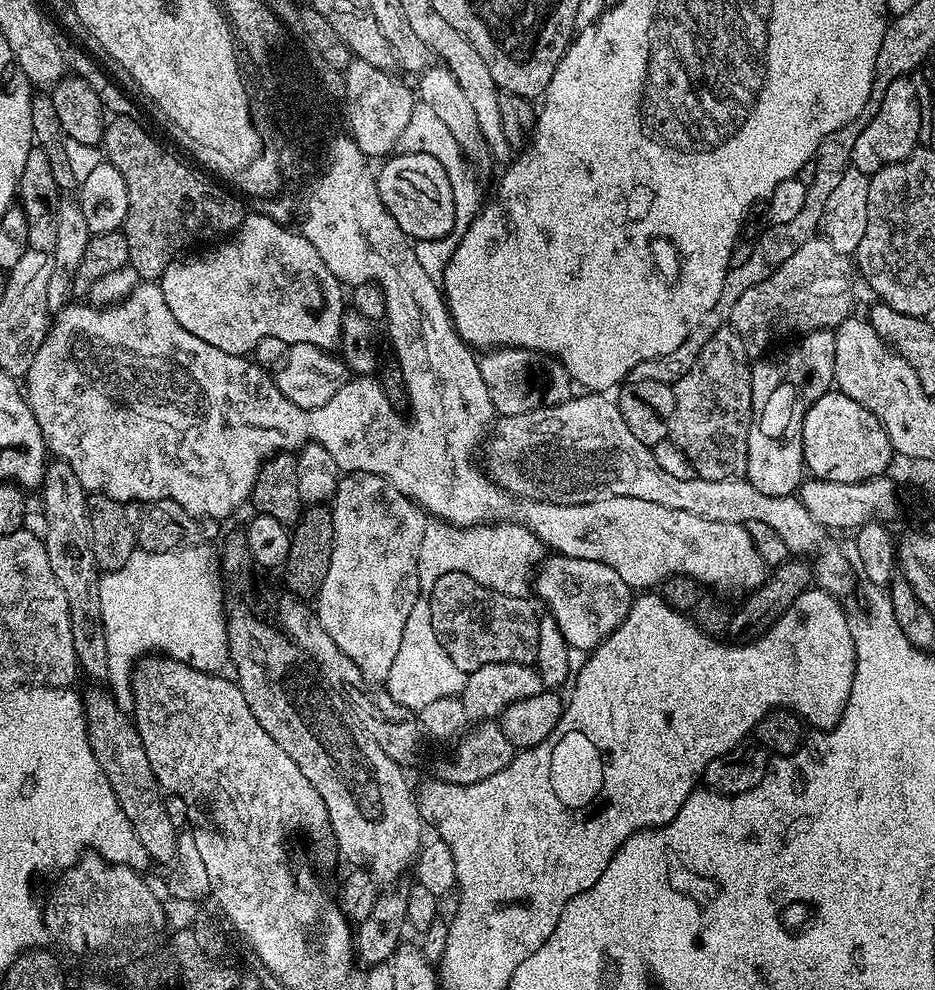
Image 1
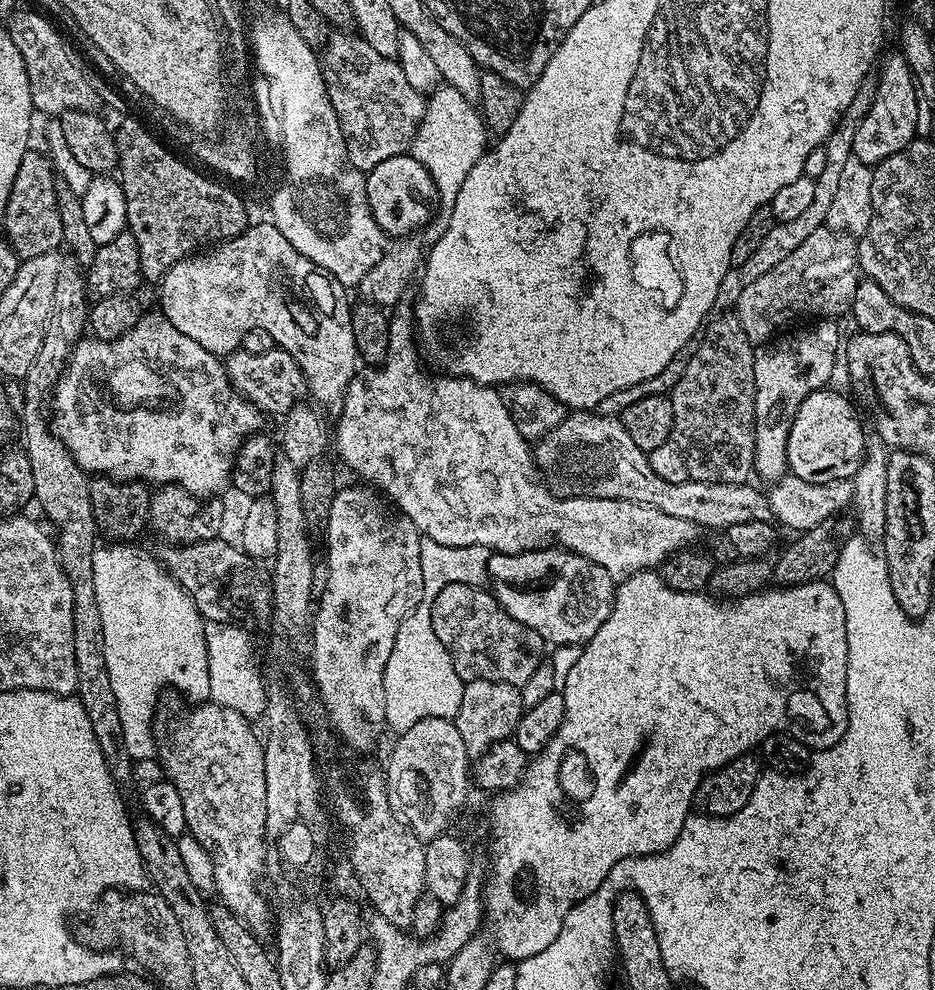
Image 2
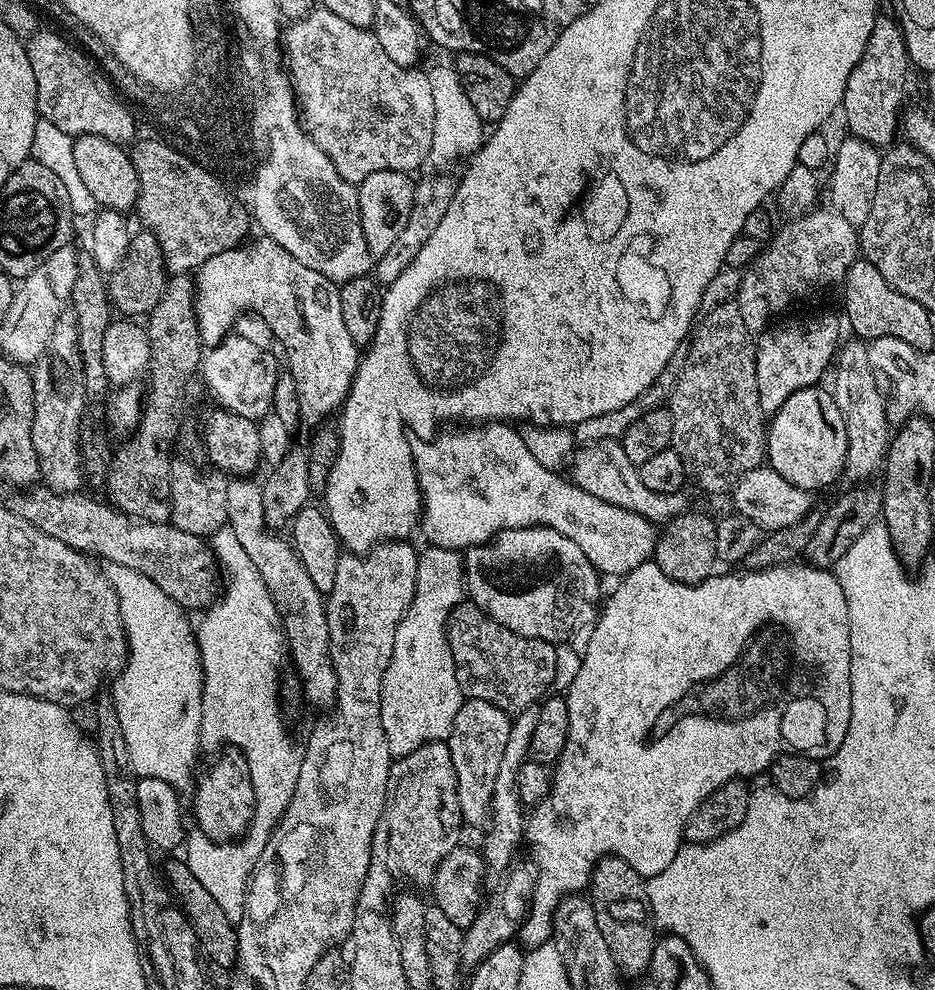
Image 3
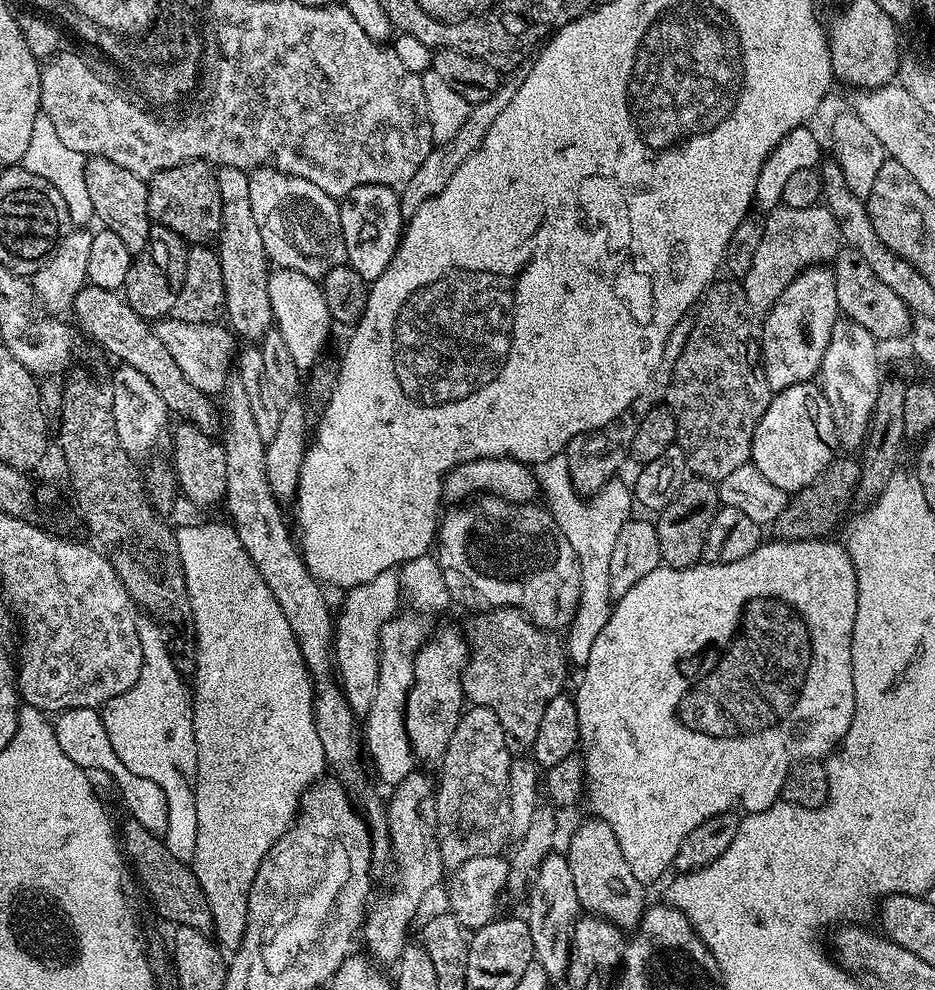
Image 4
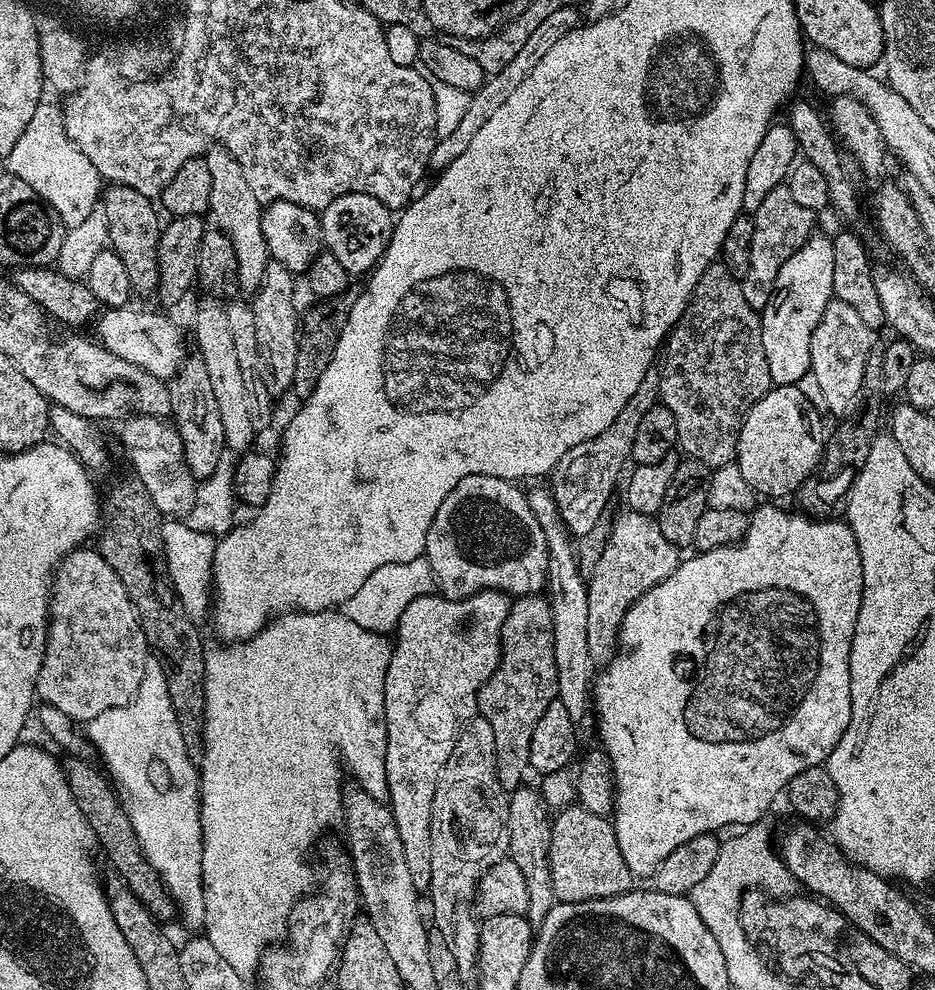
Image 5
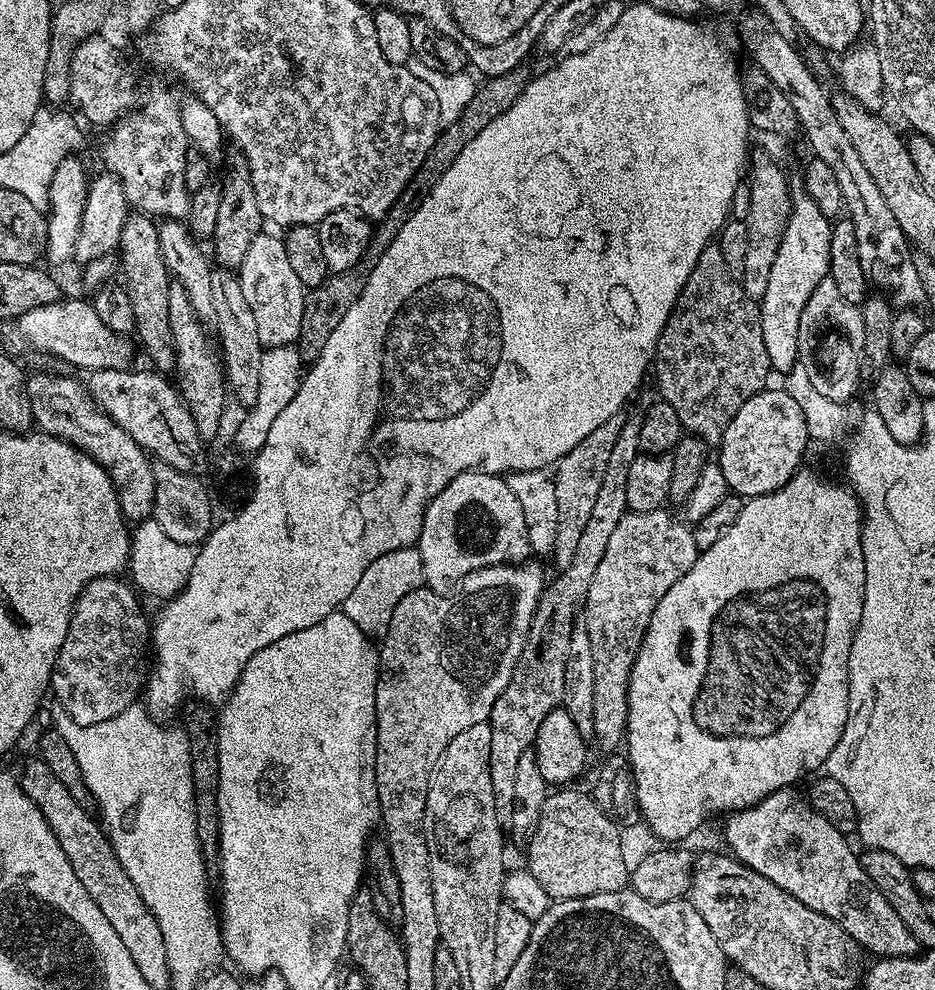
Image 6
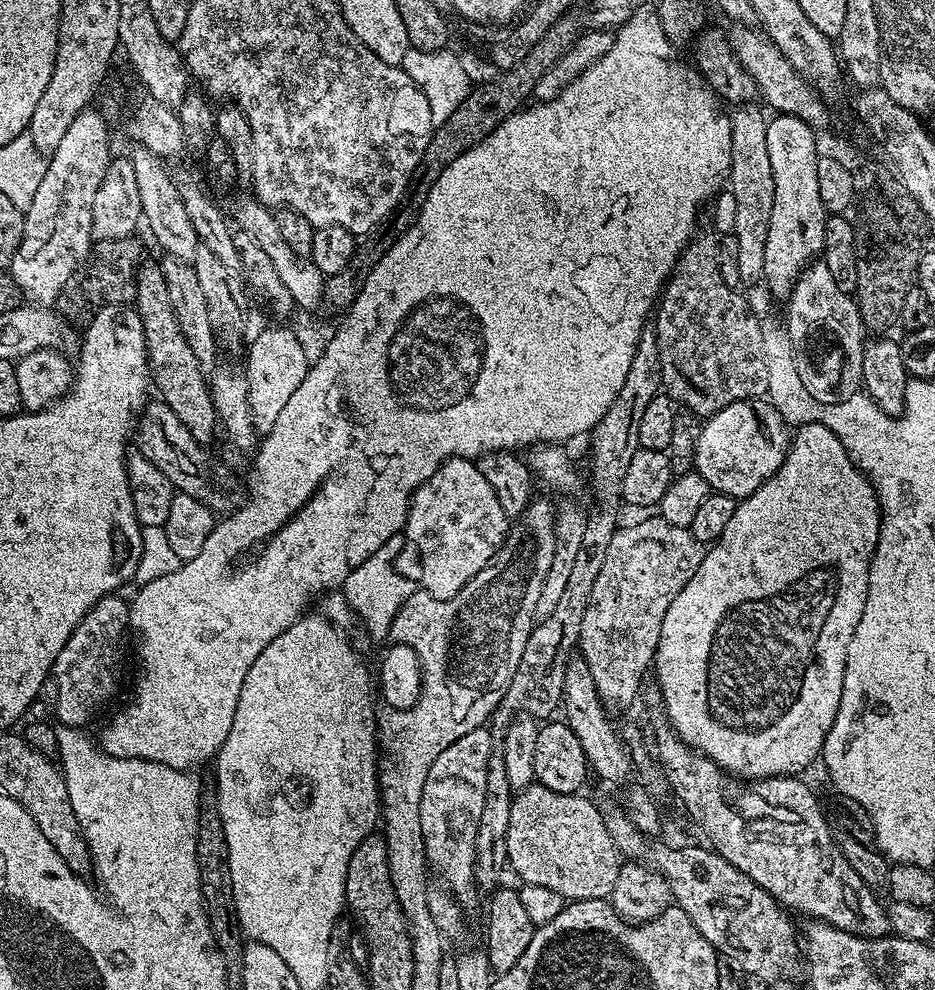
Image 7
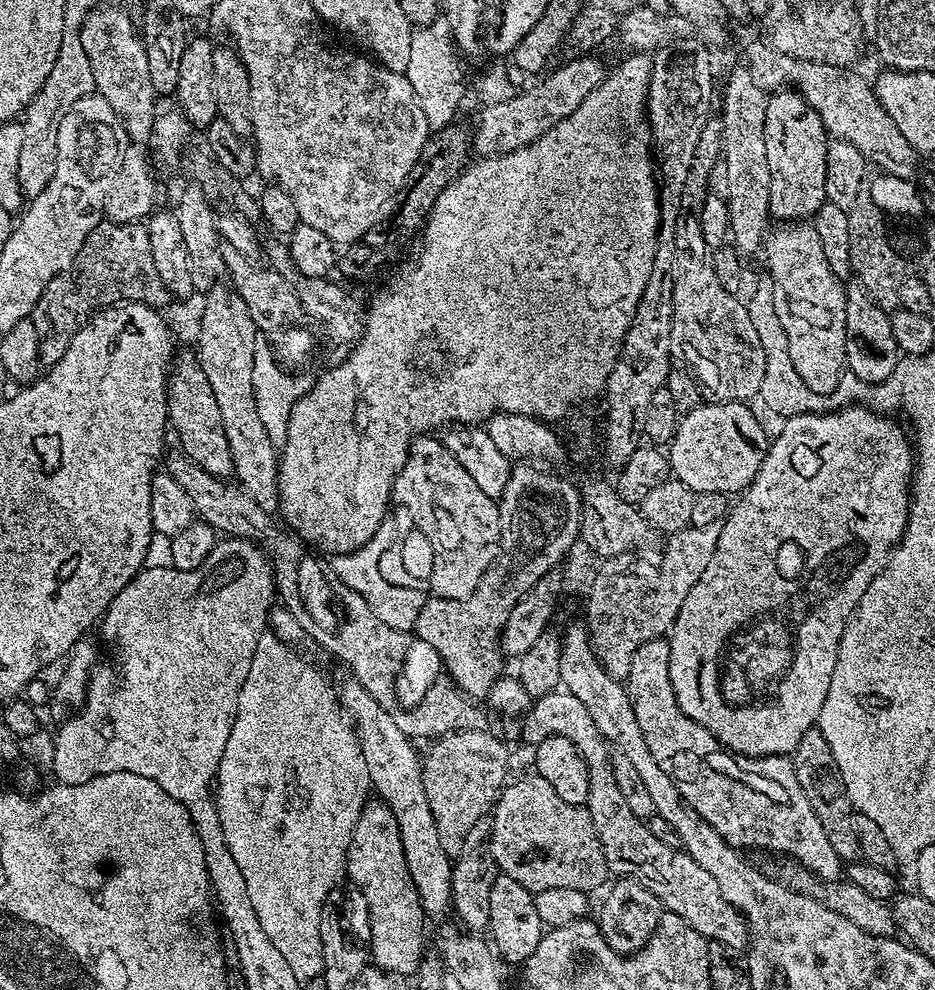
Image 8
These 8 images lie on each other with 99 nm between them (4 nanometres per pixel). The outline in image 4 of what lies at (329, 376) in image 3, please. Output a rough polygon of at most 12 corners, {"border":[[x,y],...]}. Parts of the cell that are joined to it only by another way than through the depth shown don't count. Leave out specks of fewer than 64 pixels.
{"border":[[298,270],[268,278],[275,331],[294,366],[325,355],[334,321],[321,285]]}

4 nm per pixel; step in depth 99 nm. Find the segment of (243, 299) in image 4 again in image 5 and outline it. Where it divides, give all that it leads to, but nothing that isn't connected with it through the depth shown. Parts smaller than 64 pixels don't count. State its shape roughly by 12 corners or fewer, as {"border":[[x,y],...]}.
{"border":[[219,146],[210,170],[210,216],[234,242],[239,291],[254,294],[270,263],[262,206]]}

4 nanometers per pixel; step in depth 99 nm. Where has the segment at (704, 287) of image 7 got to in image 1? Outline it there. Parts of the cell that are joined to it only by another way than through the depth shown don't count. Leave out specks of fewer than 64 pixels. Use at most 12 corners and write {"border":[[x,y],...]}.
{"border":[[706,341],[668,434],[701,480],[748,470],[752,364]]}

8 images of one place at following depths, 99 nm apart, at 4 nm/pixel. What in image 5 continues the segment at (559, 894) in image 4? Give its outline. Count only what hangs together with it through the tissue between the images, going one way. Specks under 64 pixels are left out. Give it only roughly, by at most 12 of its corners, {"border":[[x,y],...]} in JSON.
{"border":[[511,789],[508,856],[526,878],[528,923],[553,906],[550,809]]}

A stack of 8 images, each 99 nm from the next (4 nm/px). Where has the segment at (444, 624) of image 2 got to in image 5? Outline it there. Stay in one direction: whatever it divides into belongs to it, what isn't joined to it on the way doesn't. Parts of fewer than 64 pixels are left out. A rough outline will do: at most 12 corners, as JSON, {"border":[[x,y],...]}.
{"border":[[511,601],[500,664],[476,694],[509,790],[558,699],[552,605]]}

